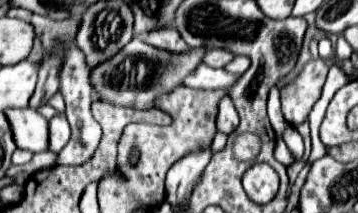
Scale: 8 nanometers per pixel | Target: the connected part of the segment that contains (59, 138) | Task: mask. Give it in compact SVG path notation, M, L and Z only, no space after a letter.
M59 113L55 115L51 121L49 121L49 145L51 145L51 151L53 153L59 153L67 143L69 143L69 121L65 121L65 115Z

